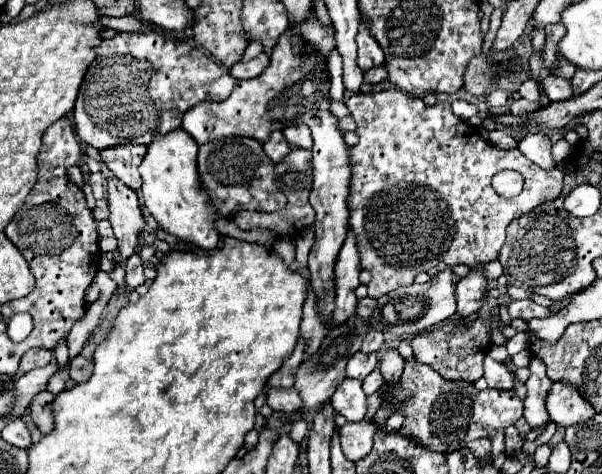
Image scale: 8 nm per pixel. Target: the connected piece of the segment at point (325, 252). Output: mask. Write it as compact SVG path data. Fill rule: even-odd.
M317 19L305 21L299 25L299 29L293 29L307 41L307 45L313 45L317 51L315 57L295 57L291 51L291 29L279 37L279 43L275 45L271 53L269 67L261 73L261 77L239 81L233 89L233 93L221 101L211 103L203 101L187 111L187 117L183 117L183 129L199 143L205 145L213 139L223 137L251 137L261 143L269 139L269 135L277 129L283 129L291 123L305 123L311 129L313 135L313 189L311 189L311 205L317 213L315 221L315 243L309 253L309 271L311 271L311 287L315 289L319 297L319 313L323 313L323 321L327 327L333 327L331 313L335 309L333 305L333 265L337 259L337 253L347 237L347 191L349 191L349 179L351 179L351 167L349 167L349 155L347 145L343 143L343 133L337 129L337 117L331 115L329 105L329 73L325 73L325 57L335 47L333 29L325 29Z

